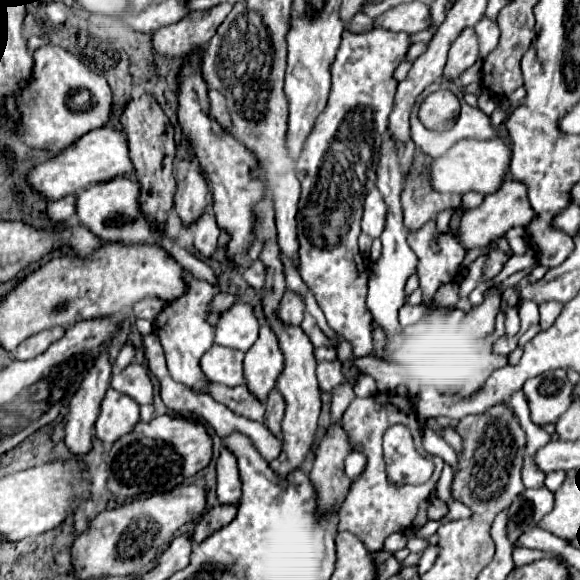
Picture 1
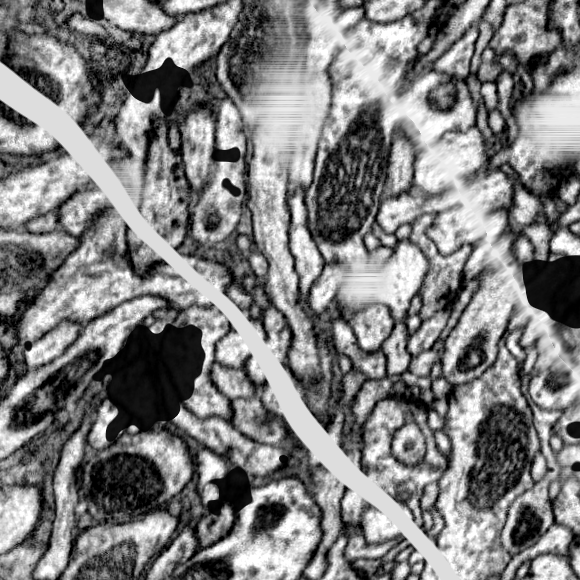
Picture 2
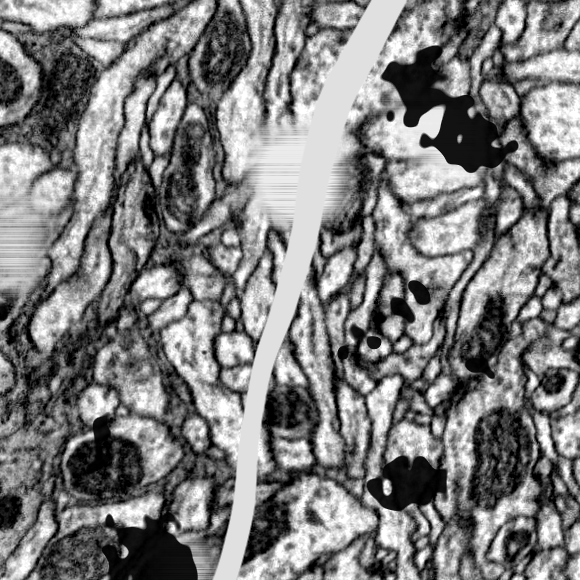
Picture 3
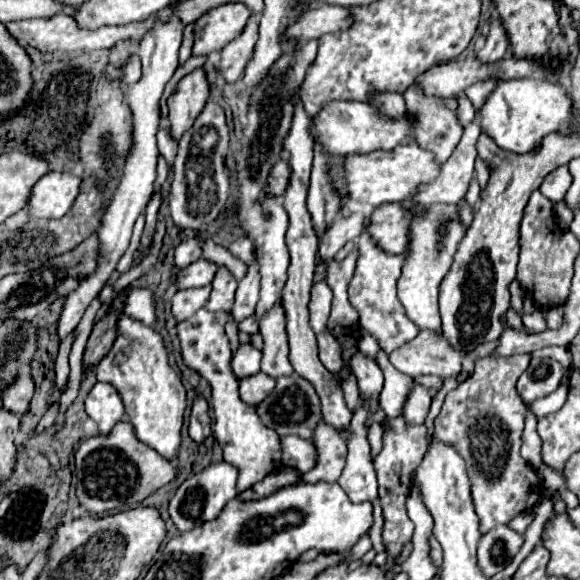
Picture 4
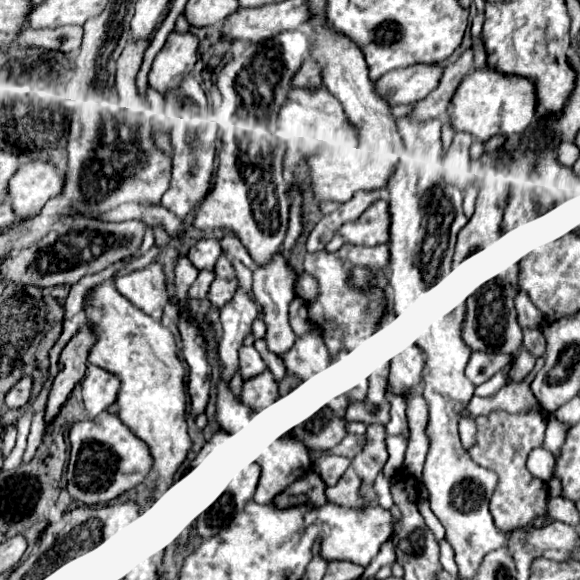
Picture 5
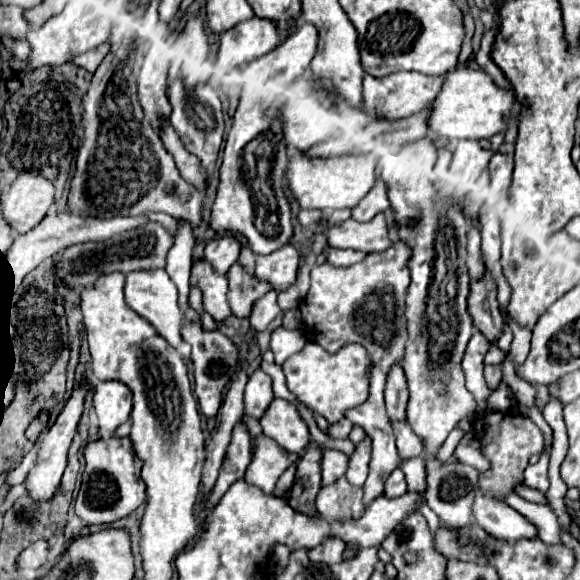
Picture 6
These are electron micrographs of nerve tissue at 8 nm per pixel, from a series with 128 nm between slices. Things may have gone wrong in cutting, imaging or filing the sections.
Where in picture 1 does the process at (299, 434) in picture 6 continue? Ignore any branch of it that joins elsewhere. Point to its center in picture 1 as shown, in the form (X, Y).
(224, 366)

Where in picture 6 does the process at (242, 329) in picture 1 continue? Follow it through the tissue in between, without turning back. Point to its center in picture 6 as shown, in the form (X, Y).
(258, 392)

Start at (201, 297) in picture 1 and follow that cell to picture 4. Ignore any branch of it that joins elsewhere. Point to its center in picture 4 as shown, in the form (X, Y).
(257, 451)

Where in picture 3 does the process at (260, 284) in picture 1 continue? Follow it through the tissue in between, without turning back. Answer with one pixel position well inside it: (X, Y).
(225, 259)

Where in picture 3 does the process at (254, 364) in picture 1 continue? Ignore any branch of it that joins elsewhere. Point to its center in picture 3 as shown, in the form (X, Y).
(261, 299)

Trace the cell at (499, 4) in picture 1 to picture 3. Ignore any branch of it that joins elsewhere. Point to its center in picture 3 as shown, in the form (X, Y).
(488, 43)

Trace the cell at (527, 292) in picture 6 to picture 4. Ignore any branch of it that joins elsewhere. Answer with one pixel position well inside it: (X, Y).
(546, 266)

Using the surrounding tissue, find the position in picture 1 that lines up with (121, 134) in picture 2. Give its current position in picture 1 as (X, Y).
(109, 137)

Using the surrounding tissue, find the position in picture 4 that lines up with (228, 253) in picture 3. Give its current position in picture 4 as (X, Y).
(241, 257)

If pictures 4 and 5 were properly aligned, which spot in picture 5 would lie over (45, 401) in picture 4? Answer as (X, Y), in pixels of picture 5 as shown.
(38, 384)

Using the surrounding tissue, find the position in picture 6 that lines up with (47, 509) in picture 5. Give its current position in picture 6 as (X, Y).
(58, 526)

